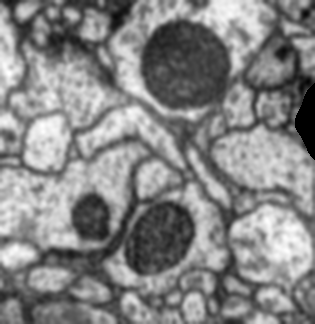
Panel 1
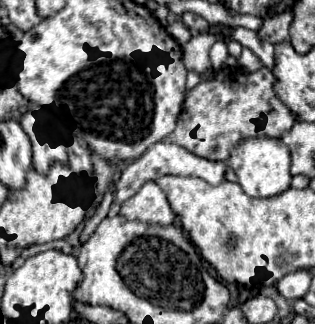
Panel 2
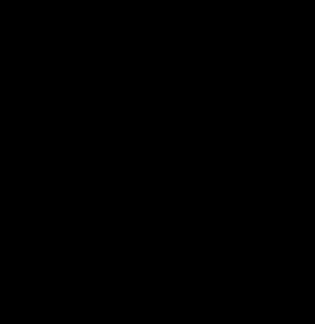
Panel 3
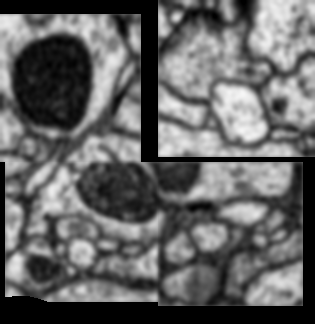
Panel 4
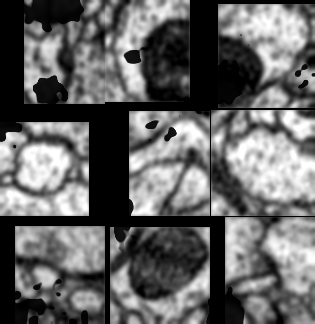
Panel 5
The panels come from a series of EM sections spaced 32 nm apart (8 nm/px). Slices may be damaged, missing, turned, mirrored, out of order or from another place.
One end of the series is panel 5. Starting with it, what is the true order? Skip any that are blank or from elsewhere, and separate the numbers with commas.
5, 2, 1, 4

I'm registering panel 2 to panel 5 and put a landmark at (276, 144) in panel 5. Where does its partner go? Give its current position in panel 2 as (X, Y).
(44, 189)

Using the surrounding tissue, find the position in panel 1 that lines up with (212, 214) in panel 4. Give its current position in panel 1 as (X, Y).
(48, 259)

